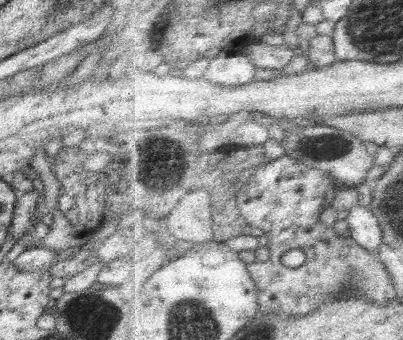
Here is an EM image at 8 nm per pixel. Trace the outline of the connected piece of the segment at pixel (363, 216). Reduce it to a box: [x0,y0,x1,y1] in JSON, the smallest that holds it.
[347,206,384,252]

